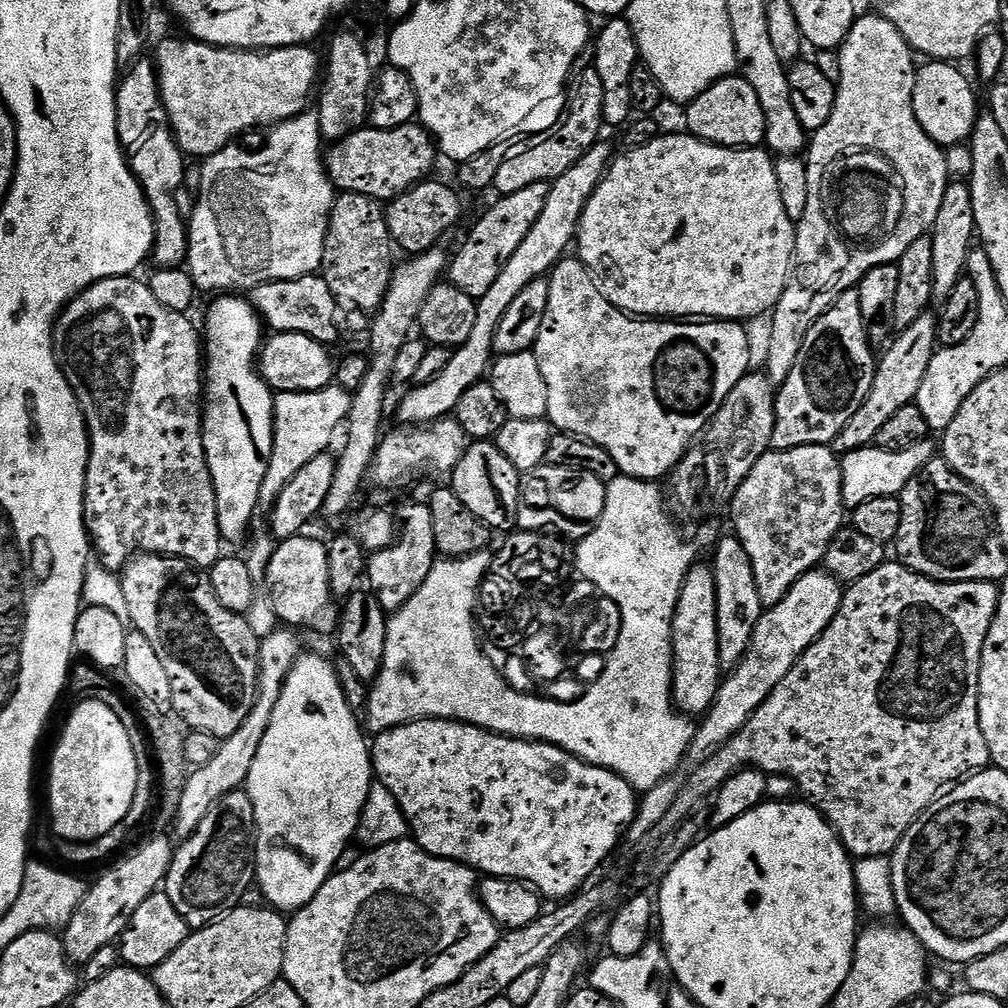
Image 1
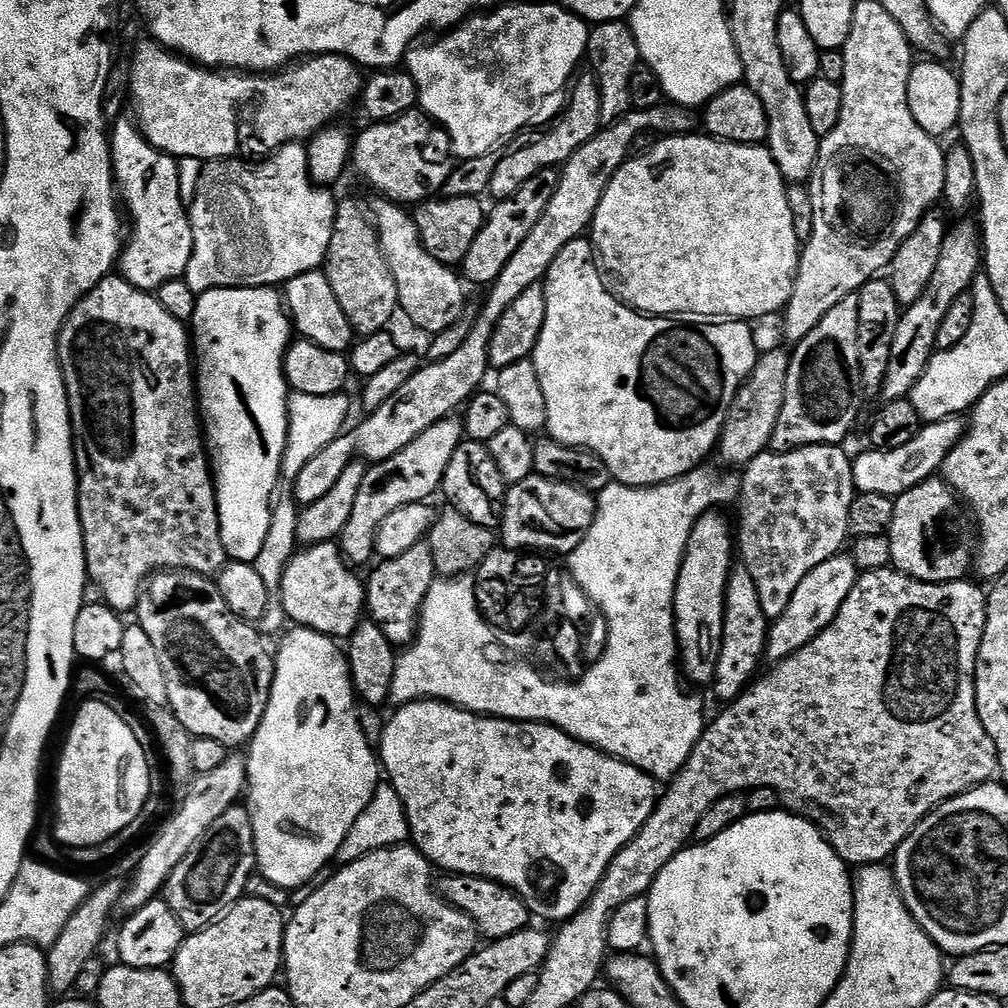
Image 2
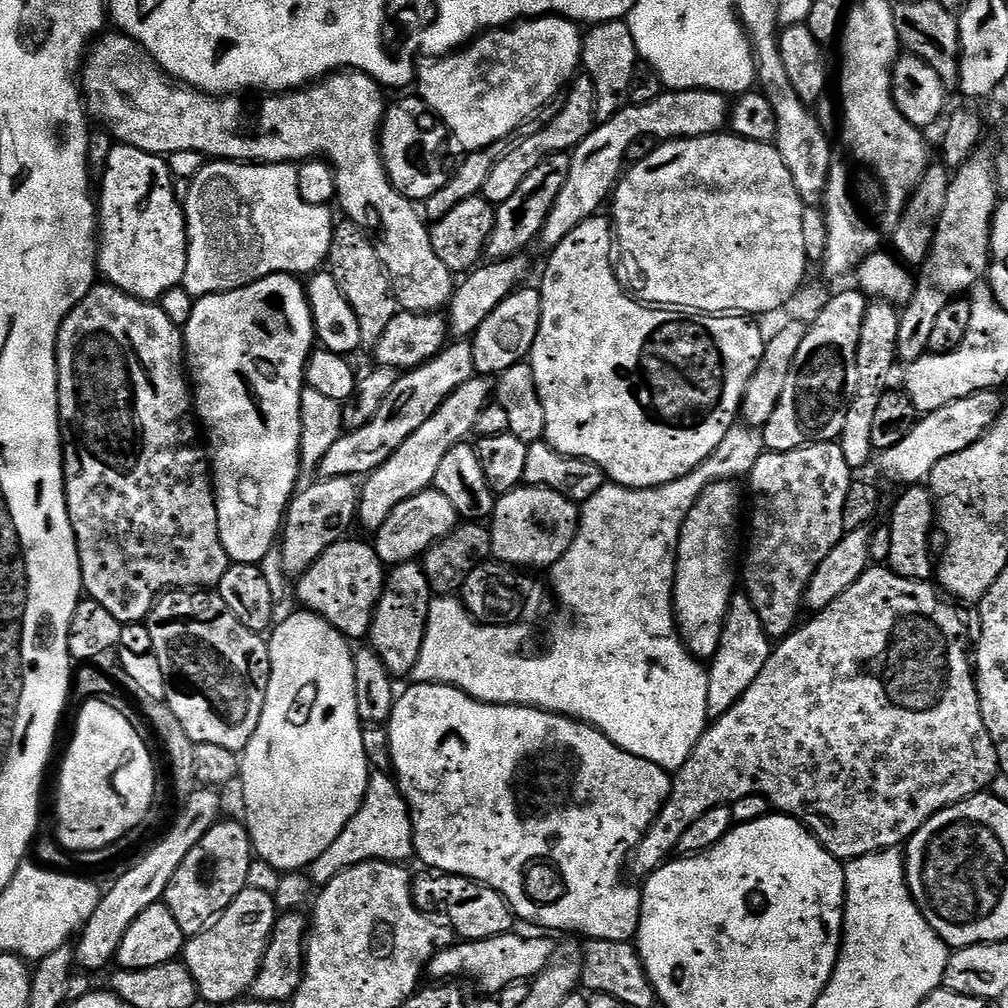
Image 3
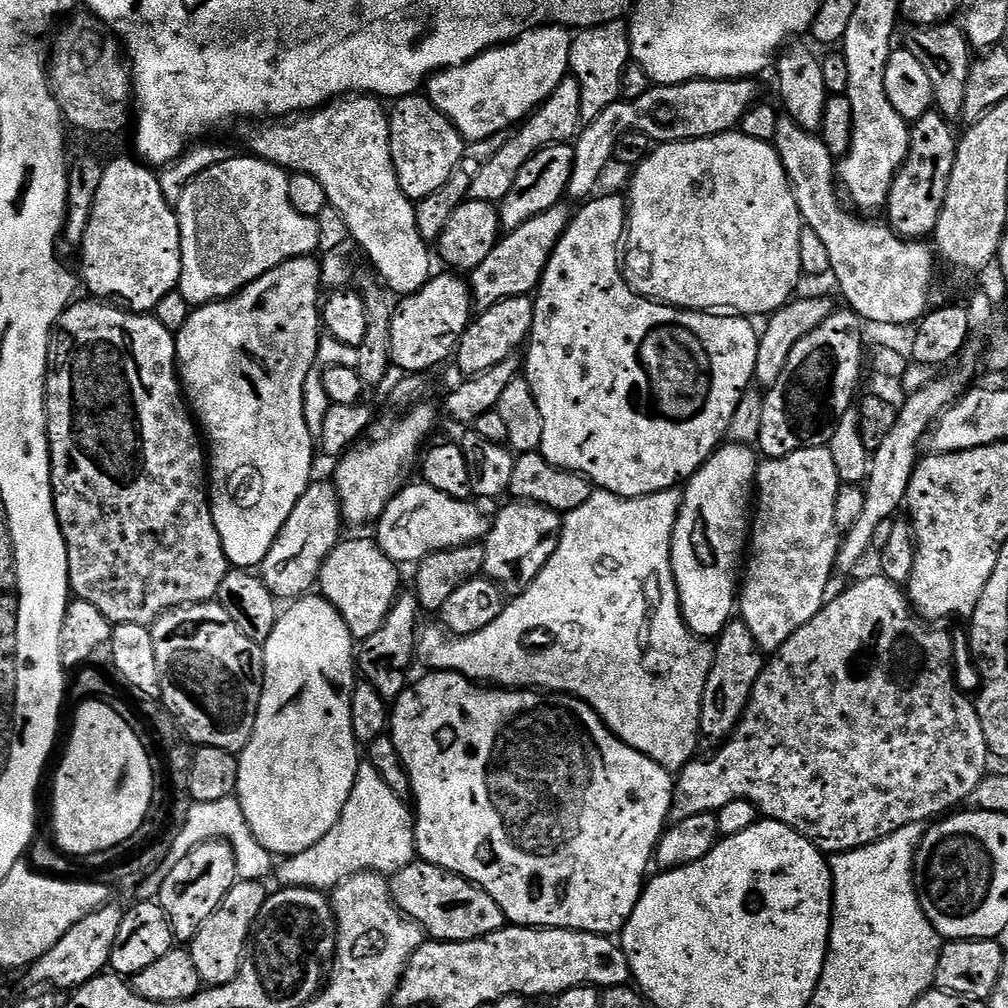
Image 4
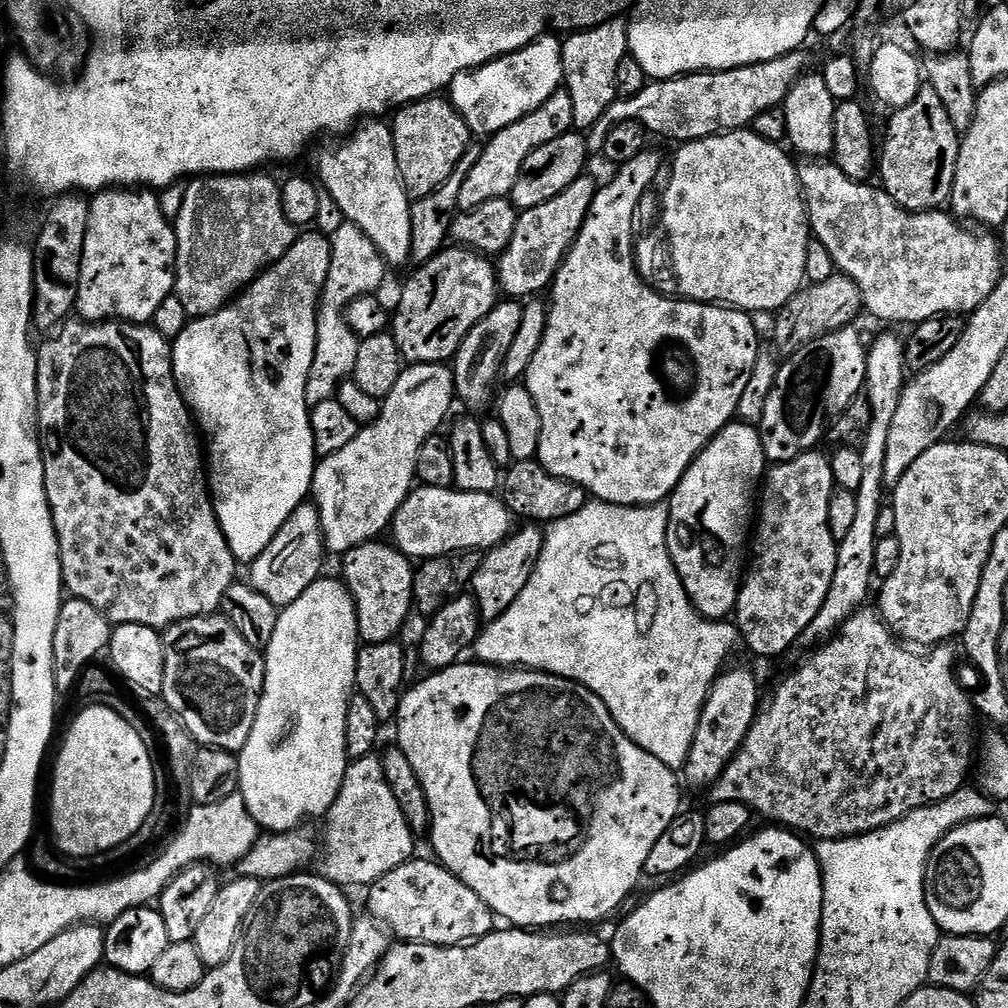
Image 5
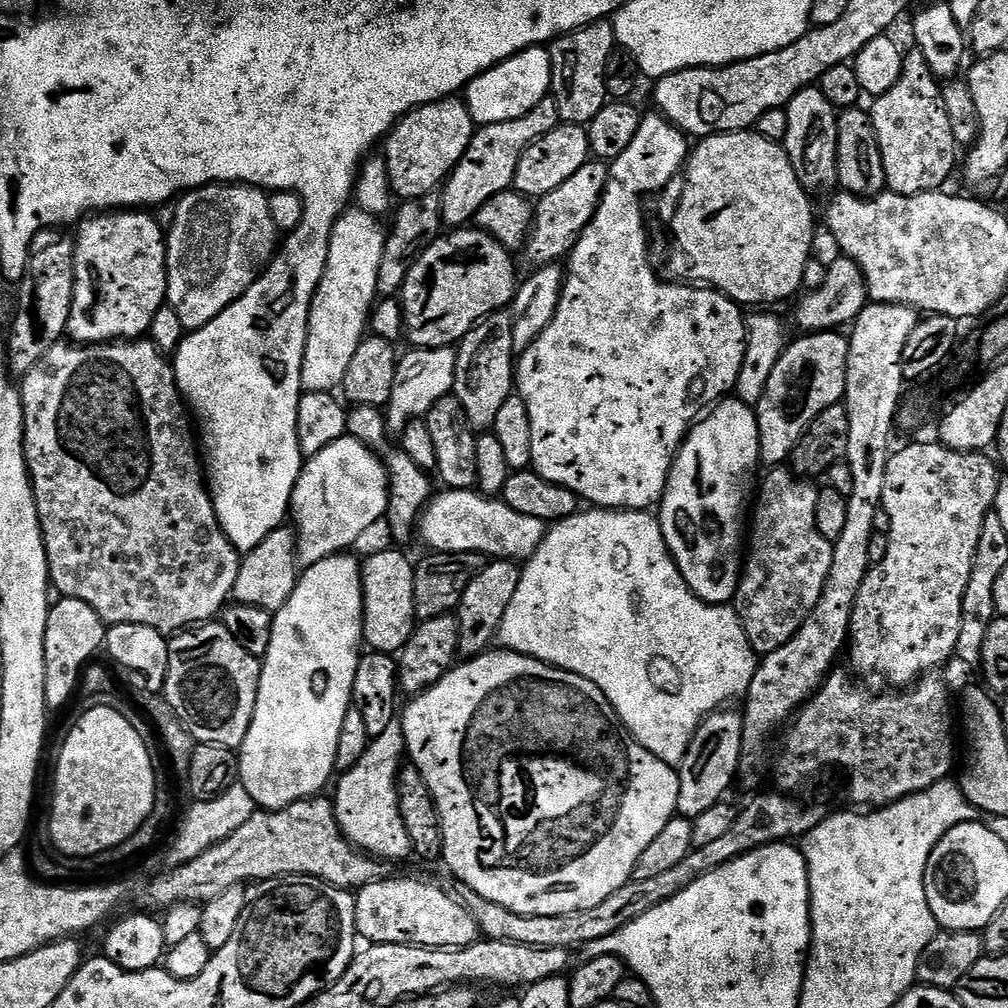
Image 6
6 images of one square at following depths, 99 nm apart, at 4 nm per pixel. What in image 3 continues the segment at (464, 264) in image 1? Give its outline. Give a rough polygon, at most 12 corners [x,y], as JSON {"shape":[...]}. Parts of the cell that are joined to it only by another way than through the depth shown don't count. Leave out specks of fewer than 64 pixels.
{"shape":[[567,152],[546,157],[498,205],[489,261],[539,237],[570,174]]}

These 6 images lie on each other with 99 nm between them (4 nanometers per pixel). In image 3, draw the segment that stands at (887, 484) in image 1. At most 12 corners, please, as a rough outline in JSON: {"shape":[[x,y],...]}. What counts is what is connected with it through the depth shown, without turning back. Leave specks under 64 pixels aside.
{"shape":[[996,390],[921,415],[879,453],[890,479],[916,486],[996,425]]}

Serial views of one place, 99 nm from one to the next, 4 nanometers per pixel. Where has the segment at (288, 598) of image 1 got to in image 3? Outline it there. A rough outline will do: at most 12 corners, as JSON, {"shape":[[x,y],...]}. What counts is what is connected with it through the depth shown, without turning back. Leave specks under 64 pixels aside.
{"shape":[[371,543],[331,544],[296,596],[349,641],[367,637],[386,566]]}

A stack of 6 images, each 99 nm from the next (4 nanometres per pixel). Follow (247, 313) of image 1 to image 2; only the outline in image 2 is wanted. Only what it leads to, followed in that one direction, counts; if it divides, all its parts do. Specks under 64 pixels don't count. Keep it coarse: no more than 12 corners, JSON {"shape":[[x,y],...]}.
{"shape":[[275,287],[199,293],[190,332],[222,546],[255,564],[286,450]]}

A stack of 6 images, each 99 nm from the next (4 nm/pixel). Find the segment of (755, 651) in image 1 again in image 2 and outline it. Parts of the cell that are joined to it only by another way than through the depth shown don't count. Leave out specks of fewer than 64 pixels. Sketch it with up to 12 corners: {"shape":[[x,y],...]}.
{"shape":[[851,555],[814,566],[769,627],[785,660],[838,614],[858,579]]}

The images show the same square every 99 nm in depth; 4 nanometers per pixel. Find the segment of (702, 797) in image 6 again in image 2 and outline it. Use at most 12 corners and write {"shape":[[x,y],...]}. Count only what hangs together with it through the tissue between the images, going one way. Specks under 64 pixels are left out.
{"shape":[[733,567],[724,591],[716,678],[723,702],[752,683],[770,621],[750,570]]}

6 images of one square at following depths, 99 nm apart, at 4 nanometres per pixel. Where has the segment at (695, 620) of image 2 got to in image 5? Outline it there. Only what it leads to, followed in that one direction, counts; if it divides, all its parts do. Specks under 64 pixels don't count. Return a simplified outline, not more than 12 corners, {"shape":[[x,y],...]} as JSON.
{"shape":[[733,422],[666,504],[668,553],[697,612],[736,611],[766,472]]}

